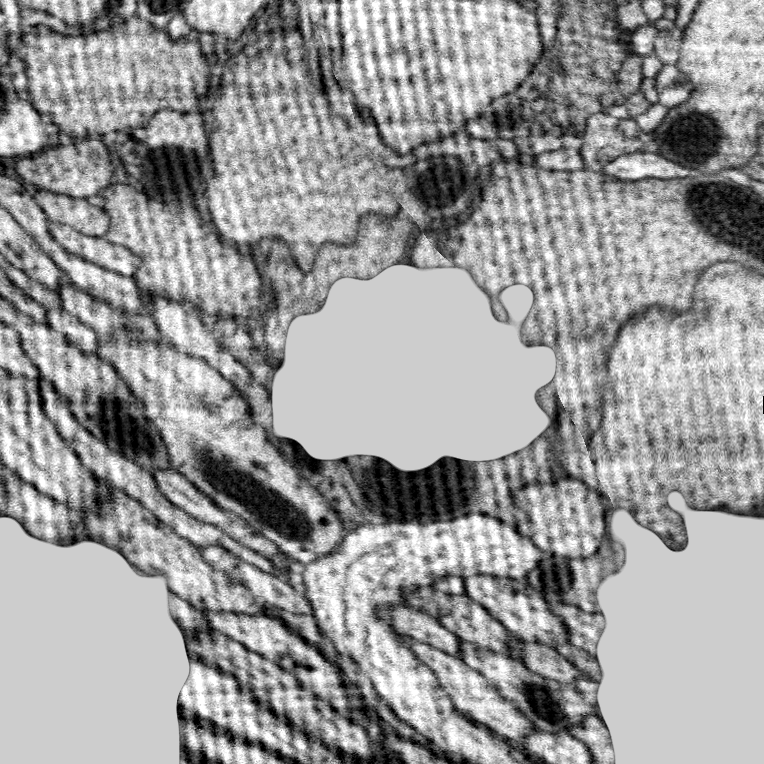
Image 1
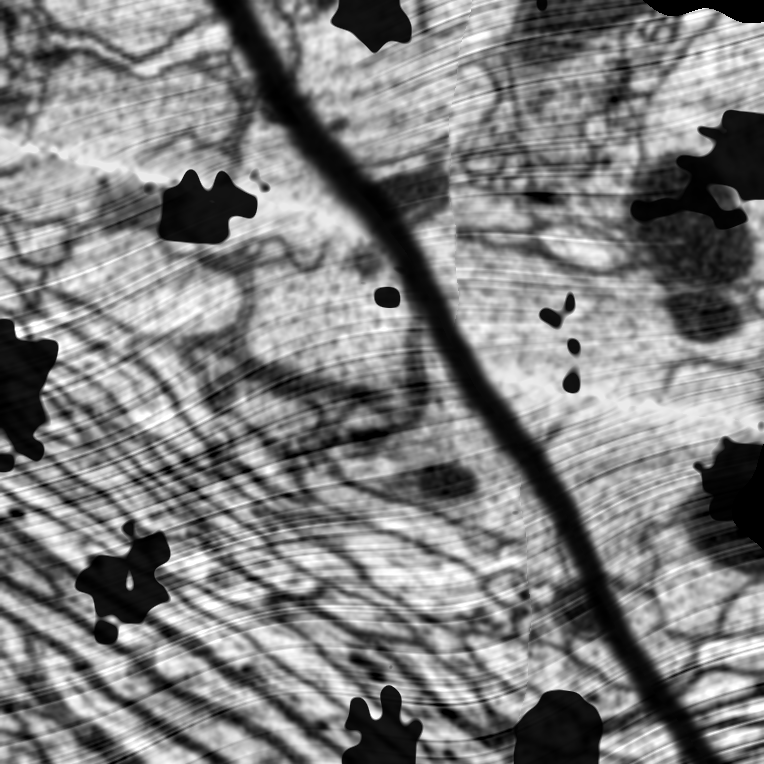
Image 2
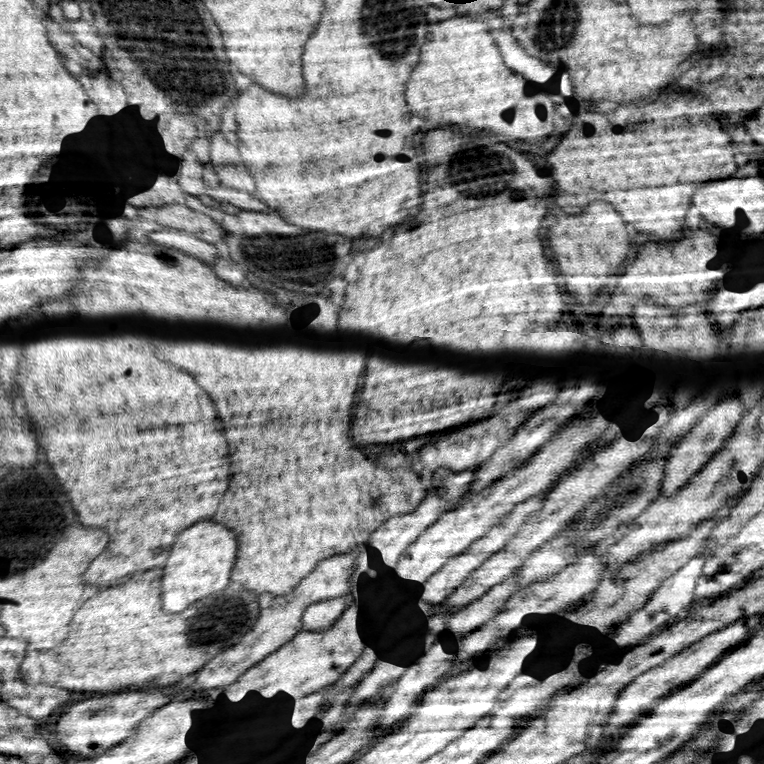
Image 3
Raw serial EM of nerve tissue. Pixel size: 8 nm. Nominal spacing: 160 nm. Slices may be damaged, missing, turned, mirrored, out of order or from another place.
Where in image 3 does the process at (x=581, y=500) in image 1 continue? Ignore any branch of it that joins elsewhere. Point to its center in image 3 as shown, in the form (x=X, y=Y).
(x=200, y=562)

